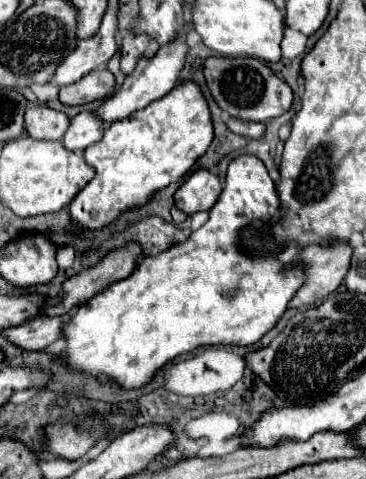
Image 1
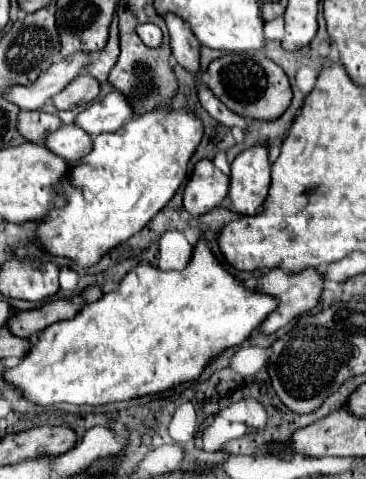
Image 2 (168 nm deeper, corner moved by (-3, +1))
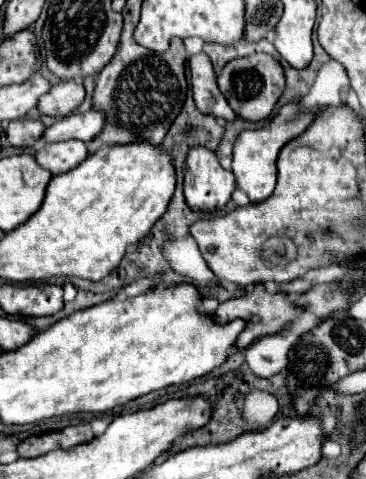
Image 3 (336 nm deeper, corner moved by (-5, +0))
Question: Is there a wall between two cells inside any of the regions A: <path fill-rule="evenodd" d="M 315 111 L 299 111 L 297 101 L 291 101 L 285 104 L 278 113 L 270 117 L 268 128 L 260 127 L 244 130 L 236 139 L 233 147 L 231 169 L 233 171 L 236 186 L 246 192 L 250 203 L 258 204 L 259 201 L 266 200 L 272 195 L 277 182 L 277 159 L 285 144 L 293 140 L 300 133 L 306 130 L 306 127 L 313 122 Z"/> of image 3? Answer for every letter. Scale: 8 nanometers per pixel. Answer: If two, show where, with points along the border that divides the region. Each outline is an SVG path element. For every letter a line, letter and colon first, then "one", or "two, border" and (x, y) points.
A: one

